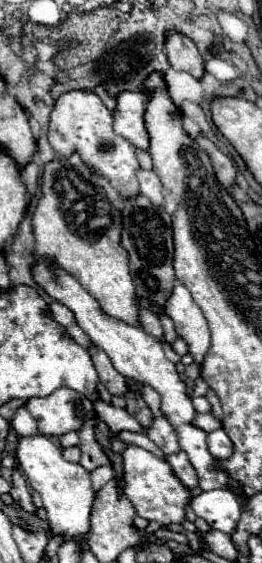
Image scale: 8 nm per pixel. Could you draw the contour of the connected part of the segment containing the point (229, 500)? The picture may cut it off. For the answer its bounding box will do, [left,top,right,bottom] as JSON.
[191,489,241,535]

